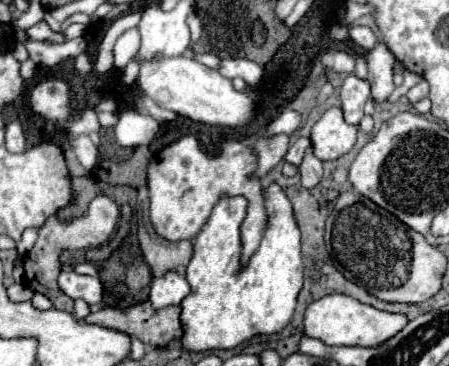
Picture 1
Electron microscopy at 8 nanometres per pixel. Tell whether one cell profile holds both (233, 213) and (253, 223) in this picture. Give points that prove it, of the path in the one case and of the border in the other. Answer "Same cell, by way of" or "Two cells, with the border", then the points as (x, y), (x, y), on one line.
Two cells, with the border (200, 234), (202, 228), (209, 220), (212, 210), (223, 197), (243, 196), (247, 200), (247, 208), (246, 217), (240, 226), (240, 261)

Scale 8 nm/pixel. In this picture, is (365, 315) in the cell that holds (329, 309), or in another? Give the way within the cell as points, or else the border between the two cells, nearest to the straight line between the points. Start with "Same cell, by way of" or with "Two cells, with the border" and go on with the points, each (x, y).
Same cell, by way of (356, 314)

